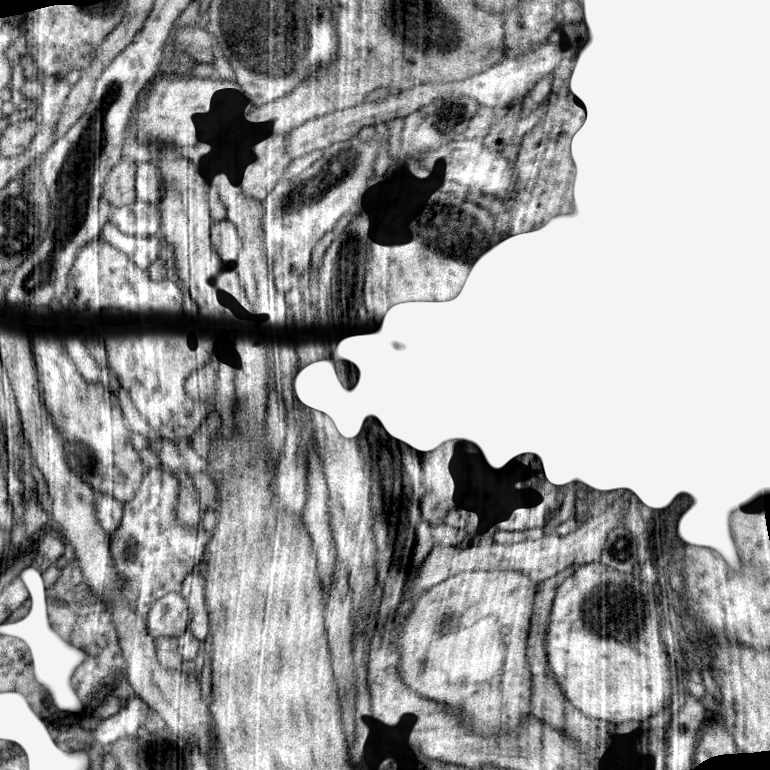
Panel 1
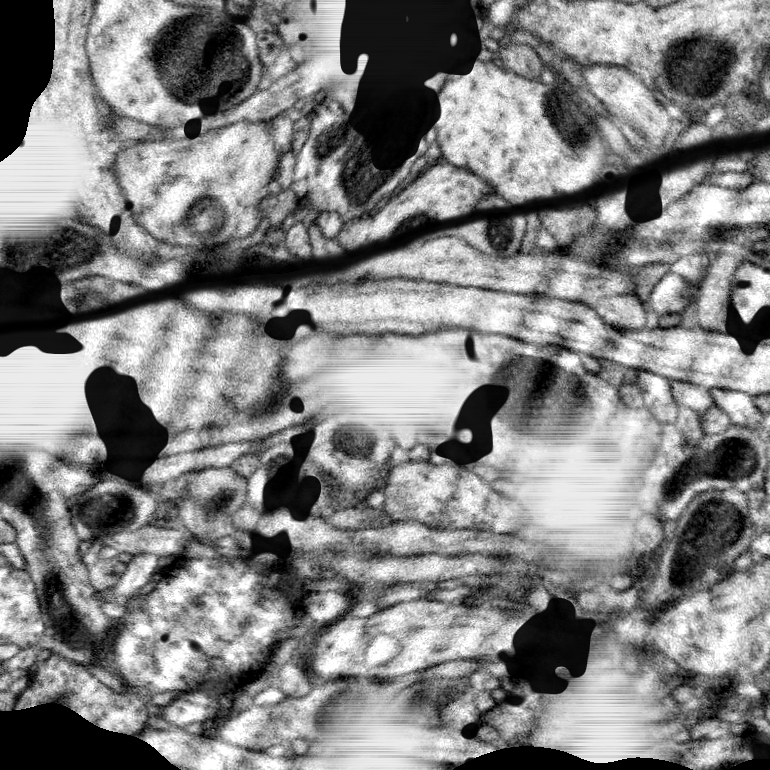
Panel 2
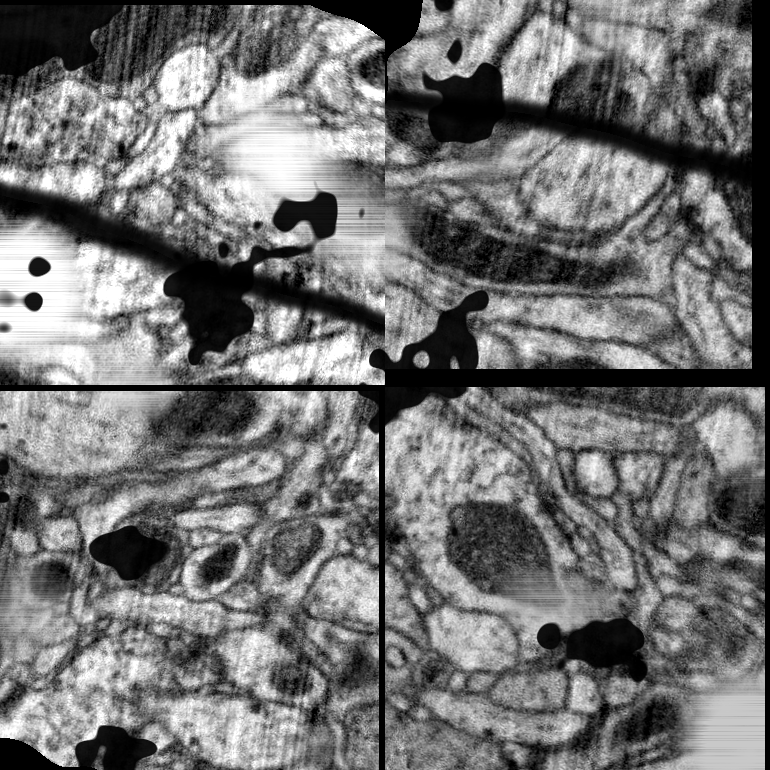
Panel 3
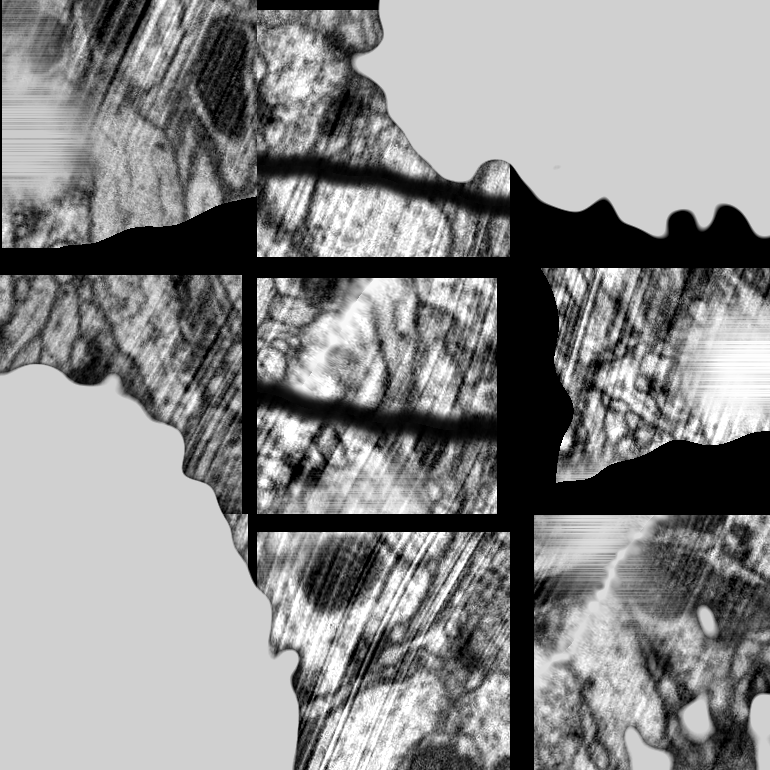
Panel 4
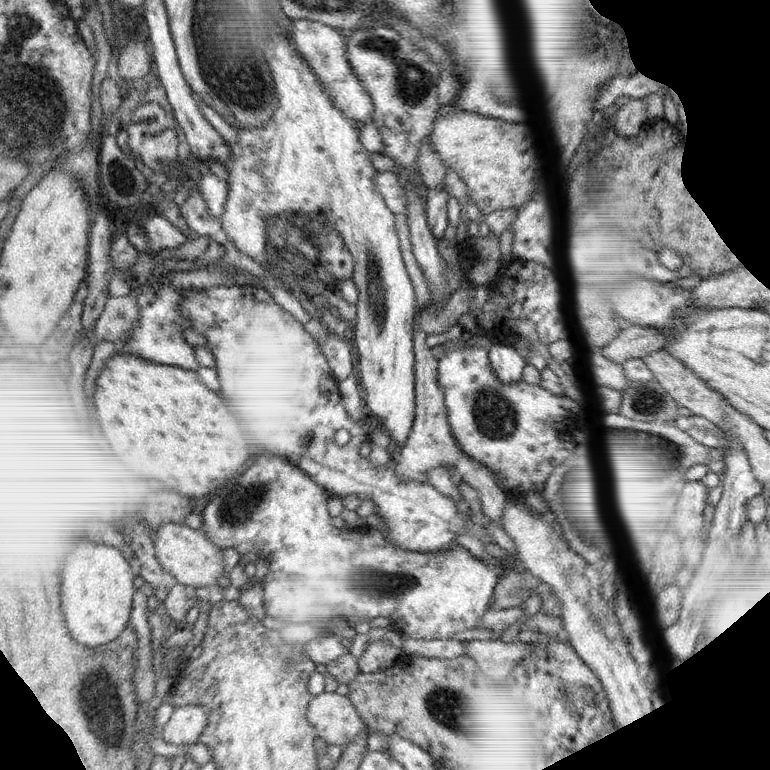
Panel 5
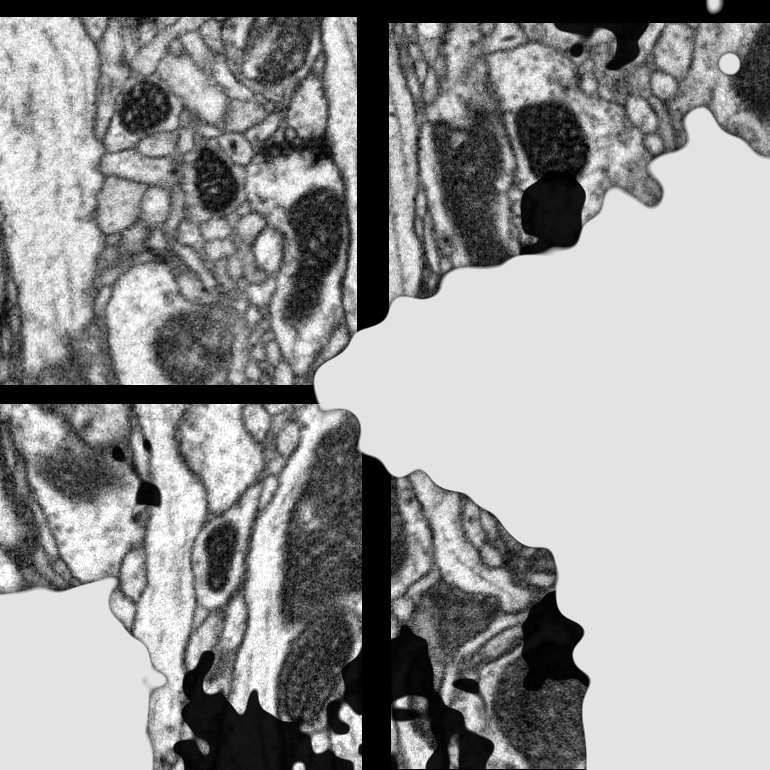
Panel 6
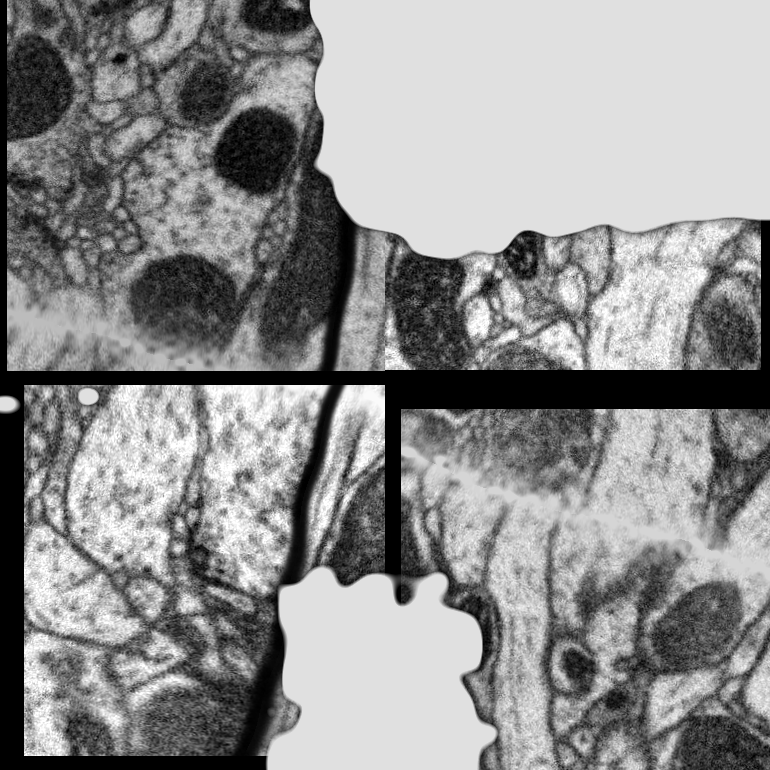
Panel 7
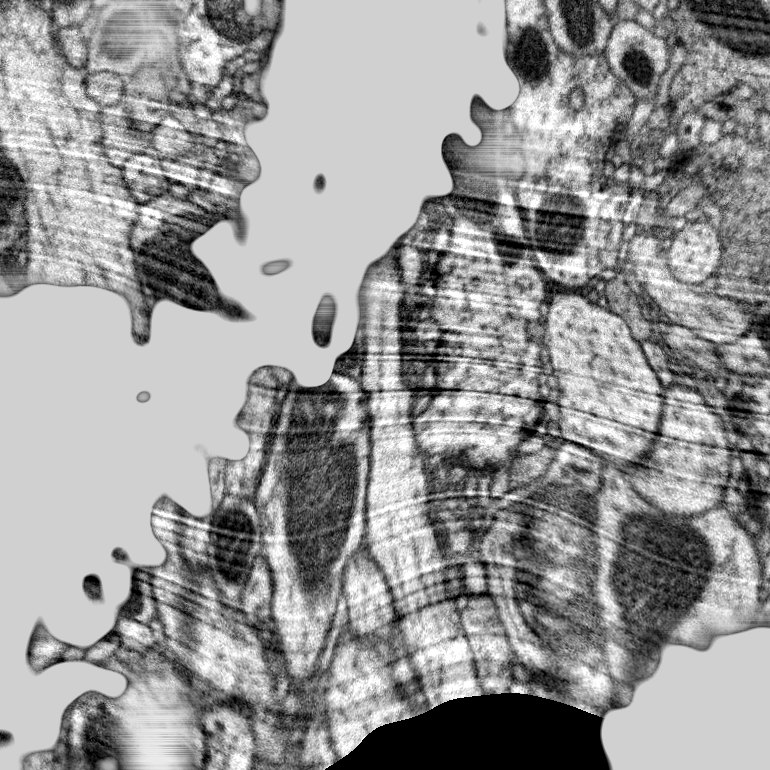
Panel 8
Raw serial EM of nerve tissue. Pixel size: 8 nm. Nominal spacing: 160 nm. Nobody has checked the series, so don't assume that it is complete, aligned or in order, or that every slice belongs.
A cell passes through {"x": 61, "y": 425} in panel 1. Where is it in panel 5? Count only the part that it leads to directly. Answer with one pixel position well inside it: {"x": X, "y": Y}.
{"x": 501, "y": 163}

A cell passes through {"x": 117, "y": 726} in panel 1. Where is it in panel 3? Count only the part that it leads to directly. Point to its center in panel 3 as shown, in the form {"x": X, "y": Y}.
{"x": 47, "y": 658}

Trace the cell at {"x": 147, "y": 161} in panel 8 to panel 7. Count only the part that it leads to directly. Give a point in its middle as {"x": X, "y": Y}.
{"x": 569, "y": 291}

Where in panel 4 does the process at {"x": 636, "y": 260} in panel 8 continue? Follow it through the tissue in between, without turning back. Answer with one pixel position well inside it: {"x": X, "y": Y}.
{"x": 408, "y": 153}

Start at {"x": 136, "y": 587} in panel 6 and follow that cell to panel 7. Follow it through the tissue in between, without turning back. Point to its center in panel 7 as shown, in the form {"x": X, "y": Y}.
{"x": 569, "y": 667}

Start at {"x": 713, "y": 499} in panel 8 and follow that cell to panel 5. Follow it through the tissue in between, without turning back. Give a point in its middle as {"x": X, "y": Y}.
{"x": 43, "y": 260}

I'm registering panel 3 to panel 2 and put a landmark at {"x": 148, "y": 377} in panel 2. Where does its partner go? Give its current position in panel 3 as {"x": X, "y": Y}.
{"x": 126, "y": 451}

